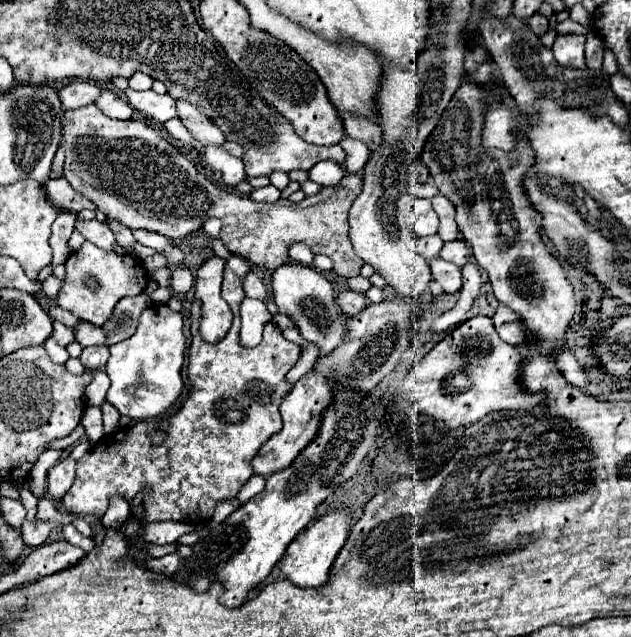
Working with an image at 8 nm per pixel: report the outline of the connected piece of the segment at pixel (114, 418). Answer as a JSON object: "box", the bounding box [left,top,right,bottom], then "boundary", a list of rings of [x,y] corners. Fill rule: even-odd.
{"box":[102,402,120,434],"boundary":[[[104,402],[104,404],[102,404],[102,412],[104,412],[104,432],[106,432],[106,434],[116,432],[118,420],[120,420],[120,412],[118,412],[110,402]]]}

